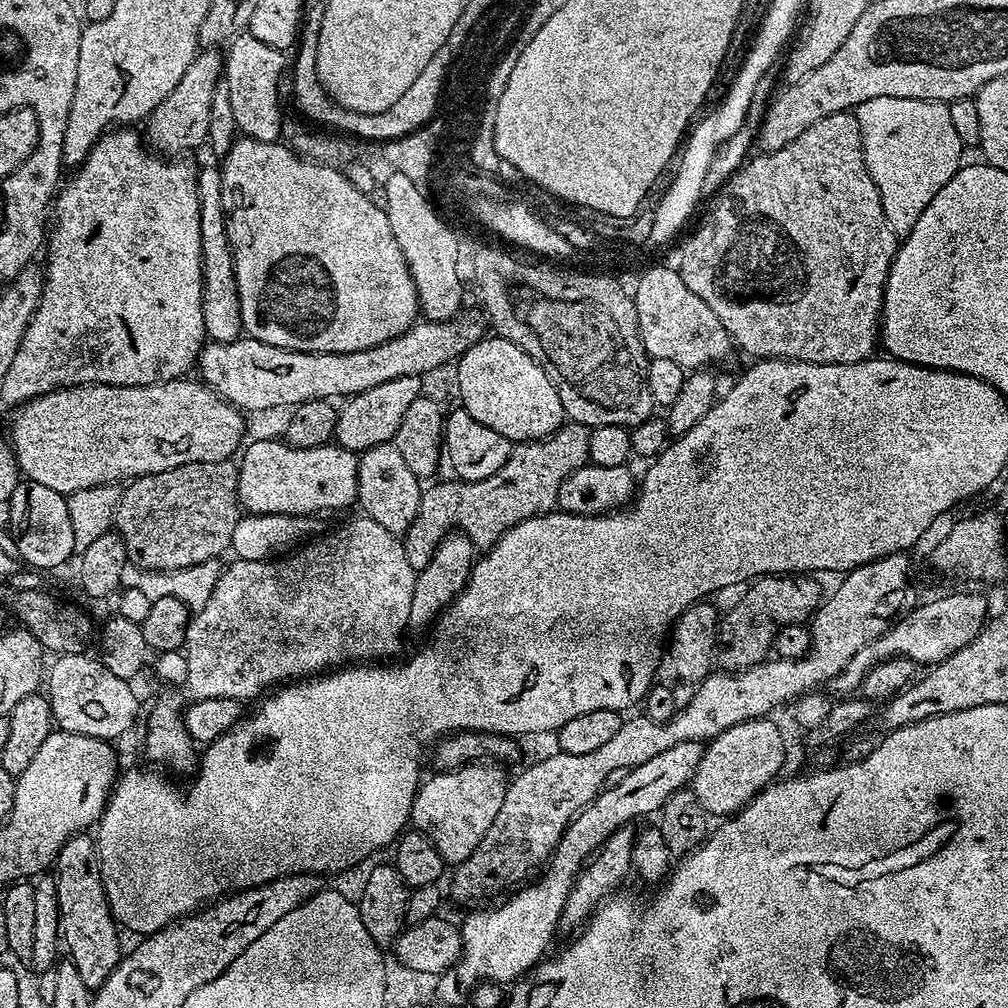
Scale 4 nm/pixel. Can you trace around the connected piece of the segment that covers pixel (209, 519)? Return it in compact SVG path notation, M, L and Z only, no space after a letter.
M231 459L219 460L218 462L190 462L182 466L174 466L170 470L162 470L158 474L146 474L137 476L121 491L118 510L116 511L115 531L119 533L122 542L125 544L126 554L129 561L136 567L145 569L150 572L169 572L179 568L189 568L195 564L205 564L208 560L220 558L223 552L227 553L232 547L232 535L234 526L240 521L242 509L240 499L236 497L238 490L238 468Z

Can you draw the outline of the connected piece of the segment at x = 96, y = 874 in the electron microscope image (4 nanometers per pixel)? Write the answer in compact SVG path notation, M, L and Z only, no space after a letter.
M77 834L64 843L62 850L56 856L54 879L60 907L60 934L63 947L68 947L67 955L74 962L74 966L78 966L78 974L82 974L82 982L86 982L88 988L95 990L106 978L110 978L112 971L120 964L122 951L120 952L121 929L108 905L104 879L100 873L100 851L96 849L95 839L91 835L88 837L88 834Z

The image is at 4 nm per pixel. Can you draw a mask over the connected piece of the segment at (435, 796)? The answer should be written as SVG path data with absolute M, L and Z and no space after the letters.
M473 762L461 768L437 771L421 783L412 803L410 824L423 836L429 836L442 858L452 866L458 865L482 842L486 830L494 823L502 798L506 798L509 773L504 773L499 763Z

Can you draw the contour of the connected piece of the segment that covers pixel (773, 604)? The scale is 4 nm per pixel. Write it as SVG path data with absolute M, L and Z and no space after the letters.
M773 574L758 576L751 581L743 589L744 597L728 613L720 616L720 627L716 633L718 647L714 653L715 663L723 671L741 672L743 668L769 659L780 628L811 621L818 607L816 595L820 592L820 584L816 580L819 579L808 574Z

